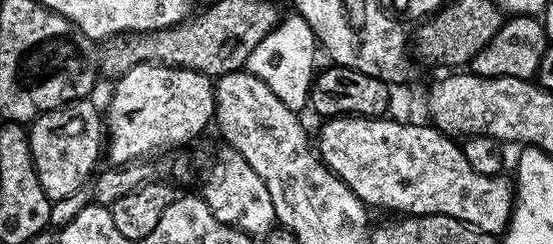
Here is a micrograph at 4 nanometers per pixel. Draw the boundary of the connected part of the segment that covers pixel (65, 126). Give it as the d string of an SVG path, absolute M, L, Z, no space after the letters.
M83 98L62 103L55 110L32 120L28 128L35 173L50 201L71 197L71 193L86 186L98 170L97 158L103 155L103 115L89 102L93 101Z

